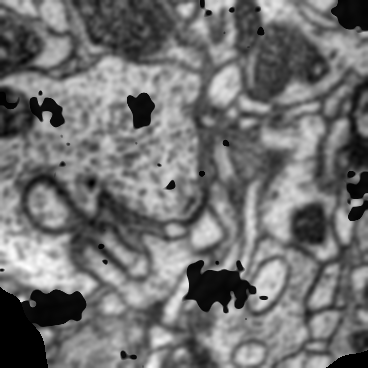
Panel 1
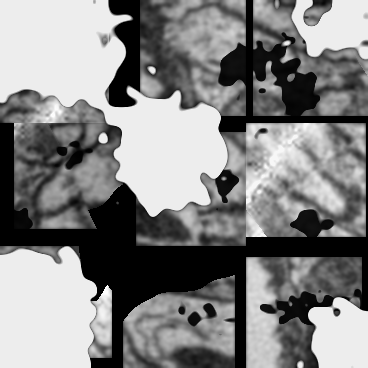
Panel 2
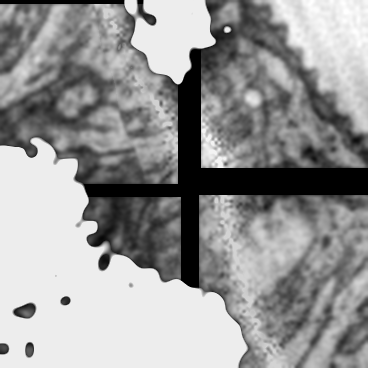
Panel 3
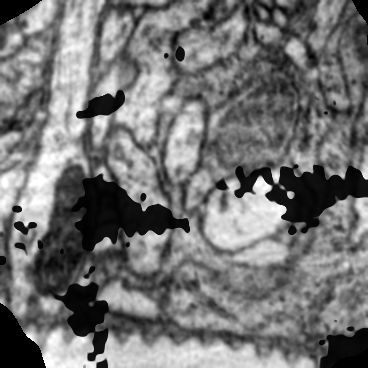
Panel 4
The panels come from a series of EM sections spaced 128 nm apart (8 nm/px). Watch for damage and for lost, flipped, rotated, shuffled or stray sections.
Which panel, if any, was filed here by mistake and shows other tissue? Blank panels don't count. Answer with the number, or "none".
1

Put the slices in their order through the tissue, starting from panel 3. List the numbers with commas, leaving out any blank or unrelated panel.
3, 4, 2

